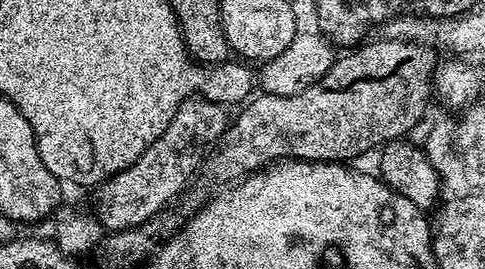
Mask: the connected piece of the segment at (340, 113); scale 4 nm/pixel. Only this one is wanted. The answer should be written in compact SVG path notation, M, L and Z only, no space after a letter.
M376 38L373 44L364 42L349 56L341 55L330 66L328 73L314 86L293 96L257 95L239 109L236 121L227 125L214 150L207 153L202 164L203 175L217 180L220 186L239 182L245 176L279 161L281 158L305 162L352 162L363 152L379 149L390 140L409 135L408 131L424 116L424 107L433 95L433 72L438 65L438 52L425 44L409 40Z

